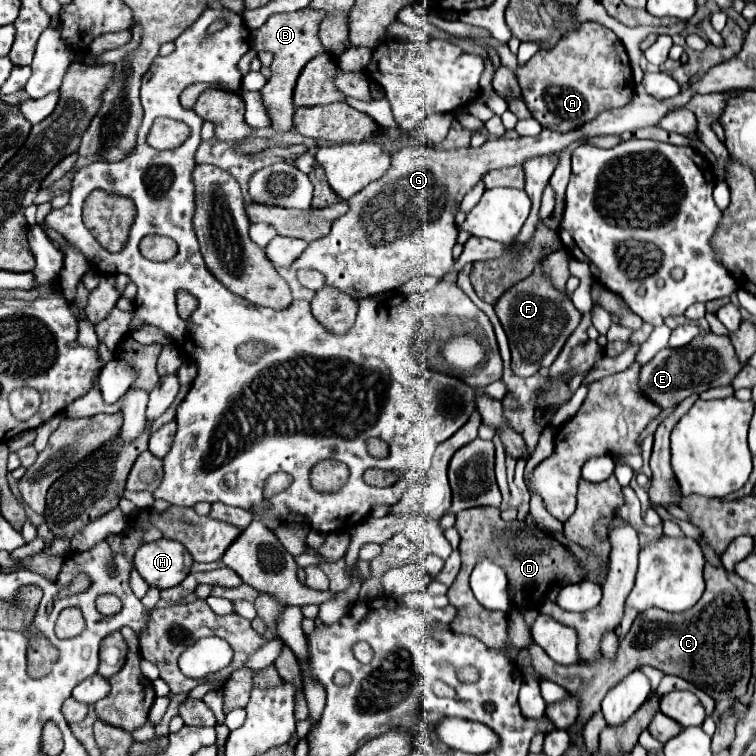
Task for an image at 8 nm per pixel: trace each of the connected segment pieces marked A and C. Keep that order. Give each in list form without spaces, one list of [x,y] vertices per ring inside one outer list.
[[[584,22],[580,30],[570,32],[552,50],[536,52],[522,68],[518,68],[518,84],[524,102],[544,128],[568,132],[596,114],[620,108],[634,96],[632,78],[626,76],[628,56],[618,36],[598,22]]]
[[[706,564],[704,568],[704,580],[706,580],[706,590],[702,594],[702,598],[696,602],[694,608],[680,612],[680,614],[672,614],[672,612],[664,612],[658,608],[650,608],[648,612],[642,612],[630,632],[626,634],[624,640],[620,640],[616,656],[610,658],[596,658],[592,662],[576,662],[572,666],[562,666],[556,664],[550,656],[546,656],[546,652],[530,642],[530,646],[526,648],[530,654],[530,662],[534,672],[544,678],[544,680],[552,680],[556,684],[560,684],[562,688],[566,688],[568,692],[576,692],[576,696],[580,696],[580,716],[576,720],[576,724],[586,724],[588,718],[600,710],[600,702],[606,696],[606,692],[616,686],[618,680],[622,680],[626,676],[626,672],[632,672],[634,668],[640,666],[654,666],[666,674],[676,674],[688,682],[692,682],[694,686],[698,686],[700,690],[704,690],[706,694],[710,694],[714,700],[724,700],[724,698],[742,698],[748,690],[748,682],[752,676],[752,638],[750,638],[750,618],[748,618],[748,608],[744,604],[744,598],[740,594],[740,590],[728,580],[728,572],[722,570],[720,566],[710,566]]]

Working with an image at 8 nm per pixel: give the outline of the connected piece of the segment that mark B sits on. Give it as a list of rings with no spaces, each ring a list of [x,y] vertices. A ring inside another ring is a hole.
[[[302,8],[296,12],[280,12],[280,14],[272,14],[264,22],[264,26],[260,26],[258,30],[252,32],[250,48],[258,50],[258,52],[270,52],[274,56],[272,66],[270,66],[272,78],[262,88],[262,98],[264,98],[264,106],[268,110],[268,116],[272,120],[272,128],[278,132],[292,128],[292,116],[294,116],[292,92],[294,92],[294,84],[296,84],[302,68],[312,58],[326,54],[326,50],[318,38],[318,26],[324,20],[324,16],[326,16],[324,12],[318,12],[314,8]]]

